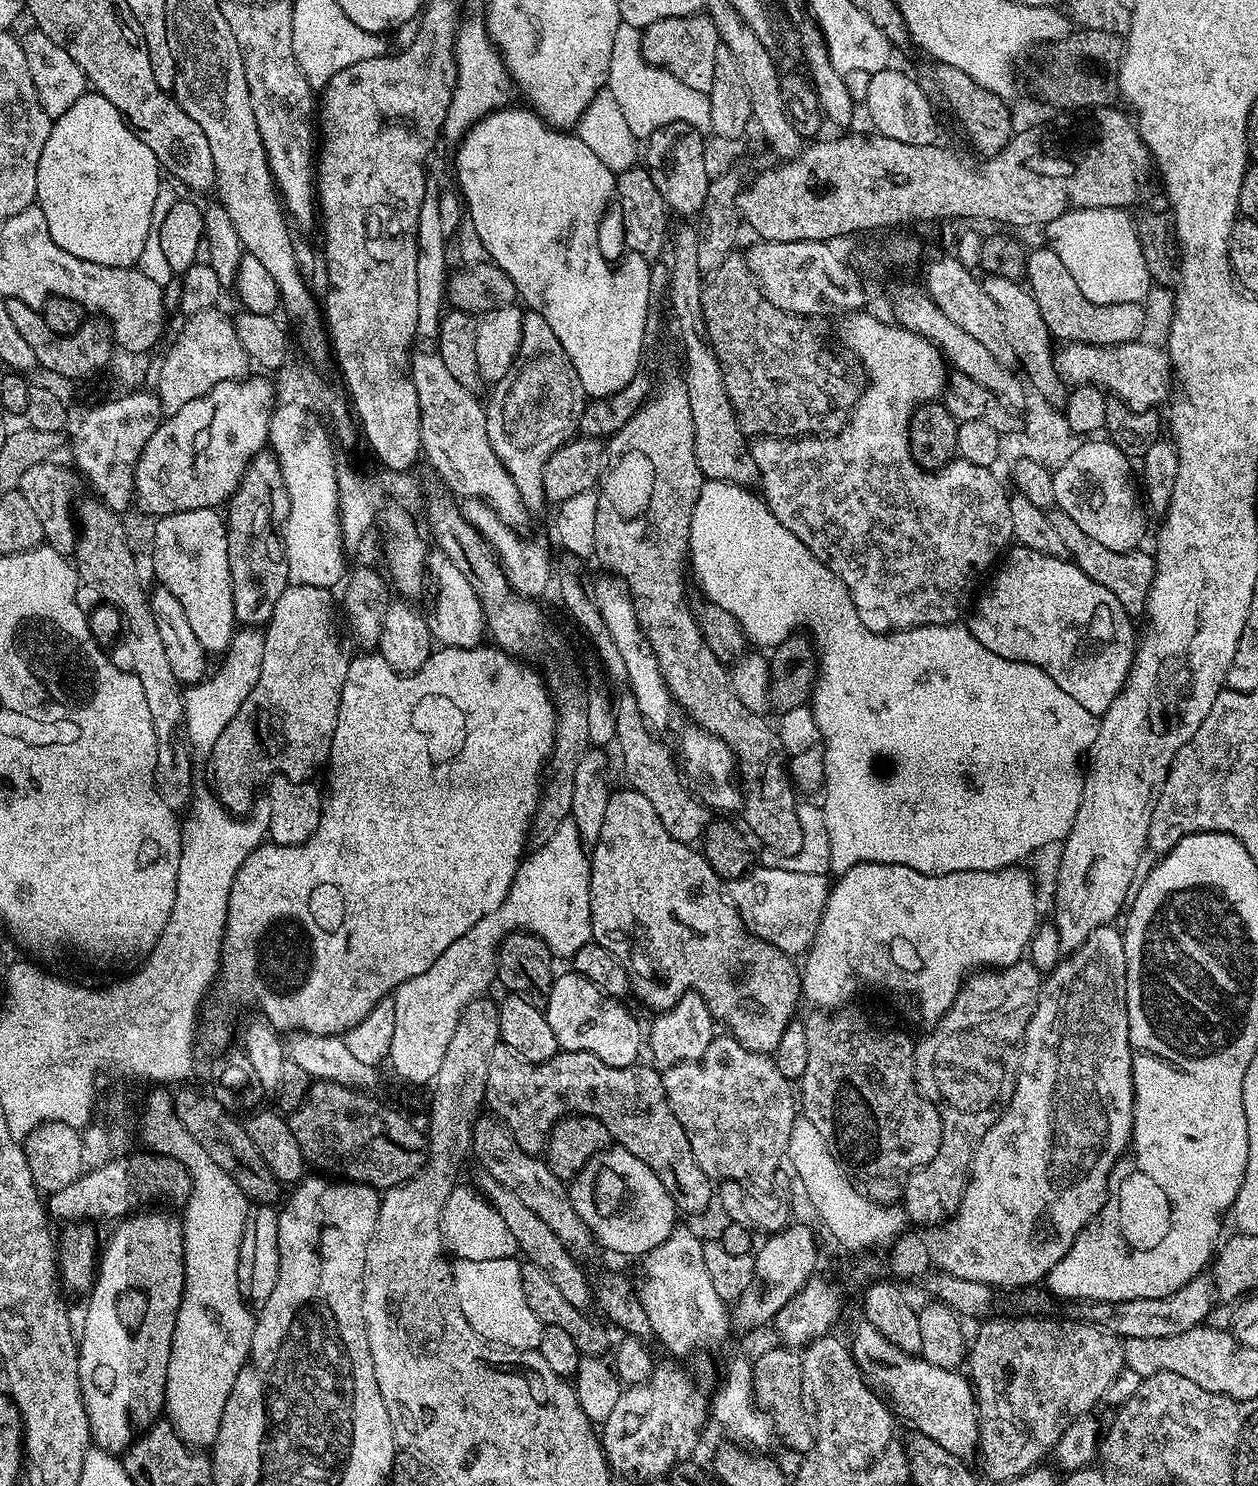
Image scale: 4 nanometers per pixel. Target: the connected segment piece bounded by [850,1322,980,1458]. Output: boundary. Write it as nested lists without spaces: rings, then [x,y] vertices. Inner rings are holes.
[[[867,1322],[857,1326],[850,1349],[867,1383],[889,1401],[892,1399],[896,1403],[895,1411],[904,1415],[919,1435],[938,1442],[938,1446],[961,1458],[977,1451],[980,1418],[976,1414],[976,1394],[971,1379],[963,1371],[934,1366],[919,1355],[902,1351]]]

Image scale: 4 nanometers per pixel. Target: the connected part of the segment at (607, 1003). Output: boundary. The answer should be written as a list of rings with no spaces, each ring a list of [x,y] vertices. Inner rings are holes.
[[[571,970],[557,975],[546,997],[542,1011],[554,1030],[557,1045],[565,1052],[585,1052],[594,1054],[611,1068],[629,1068],[641,1059],[642,1028],[632,1017],[628,1008],[623,1008],[619,999],[604,995],[604,991],[594,982]]]

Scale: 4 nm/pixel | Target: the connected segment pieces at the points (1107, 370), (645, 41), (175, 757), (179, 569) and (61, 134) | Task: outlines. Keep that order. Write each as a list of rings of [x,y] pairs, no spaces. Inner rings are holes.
[[[1139,339],[1130,341],[1128,344],[1106,346],[1068,342],[1063,345],[1064,349],[1061,352],[1059,349],[1055,353],[1056,371],[1059,372],[1061,381],[1069,385],[1095,384],[1105,393],[1113,392],[1118,399],[1128,403],[1125,404],[1127,411],[1156,410],[1164,399],[1164,403],[1169,399],[1173,391],[1172,362],[1163,347],[1155,348],[1152,344],[1142,343]]]
[[[706,14],[662,18],[641,31],[640,41],[642,54],[651,64],[665,68],[690,90],[708,92],[714,86],[714,54],[718,54],[721,42],[714,22]]]
[[[98,498],[77,499],[74,504],[74,520],[78,525],[74,567],[79,579],[93,584],[120,615],[120,641],[110,656],[125,672],[132,672],[142,682],[142,692],[146,694],[146,706],[150,709],[150,720],[154,722],[156,735],[156,765],[154,782],[162,802],[172,812],[183,813],[192,803],[192,756],[187,739],[182,738],[184,726],[184,695],[182,685],[170,670],[166,659],[166,649],[162,647],[162,637],[158,635],[158,625],[148,605],[149,593],[144,592],[142,573],[136,569],[137,553],[128,545],[124,524],[117,513],[111,512]]]
[[[199,508],[198,510],[171,512],[169,516],[159,517],[159,519],[155,521],[155,524],[156,529],[152,532],[152,549],[150,549],[150,555],[152,557],[152,572],[154,576],[160,579],[157,580],[159,587],[170,590],[170,594],[174,594],[174,598],[178,598],[182,610],[186,610],[186,619],[190,622],[191,629],[194,630],[194,638],[198,638],[198,642],[204,647],[205,653],[223,653],[228,645],[231,644],[232,637],[238,628],[238,621],[234,614],[234,590],[231,586],[230,558],[228,557],[228,525],[225,517],[215,508]]]
[[[95,90],[85,91],[84,95],[66,110],[66,114],[55,117],[50,130],[50,138],[46,138],[46,146],[42,146],[42,154],[38,158],[38,186],[36,187],[36,204],[46,214],[46,226],[50,226],[50,238],[66,250],[66,254],[74,254],[74,258],[82,258],[86,262],[98,262],[98,266],[114,266],[115,268],[131,268],[139,265],[140,255],[146,246],[146,238],[154,231],[154,198],[158,198],[158,190],[162,183],[162,169],[154,158],[154,150],[142,142],[142,138],[136,136],[135,131],[129,128],[128,121],[125,120],[116,107],[100,95]]]

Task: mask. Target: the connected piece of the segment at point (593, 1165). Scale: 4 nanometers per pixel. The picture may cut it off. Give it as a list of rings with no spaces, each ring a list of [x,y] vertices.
[[[609,1146],[605,1152],[588,1159],[576,1179],[571,1181],[570,1195],[578,1218],[586,1222],[597,1245],[620,1256],[642,1258],[654,1250],[654,1246],[666,1242],[678,1224],[677,1206],[658,1174],[654,1174],[642,1158],[634,1158],[630,1150],[619,1146]]]

